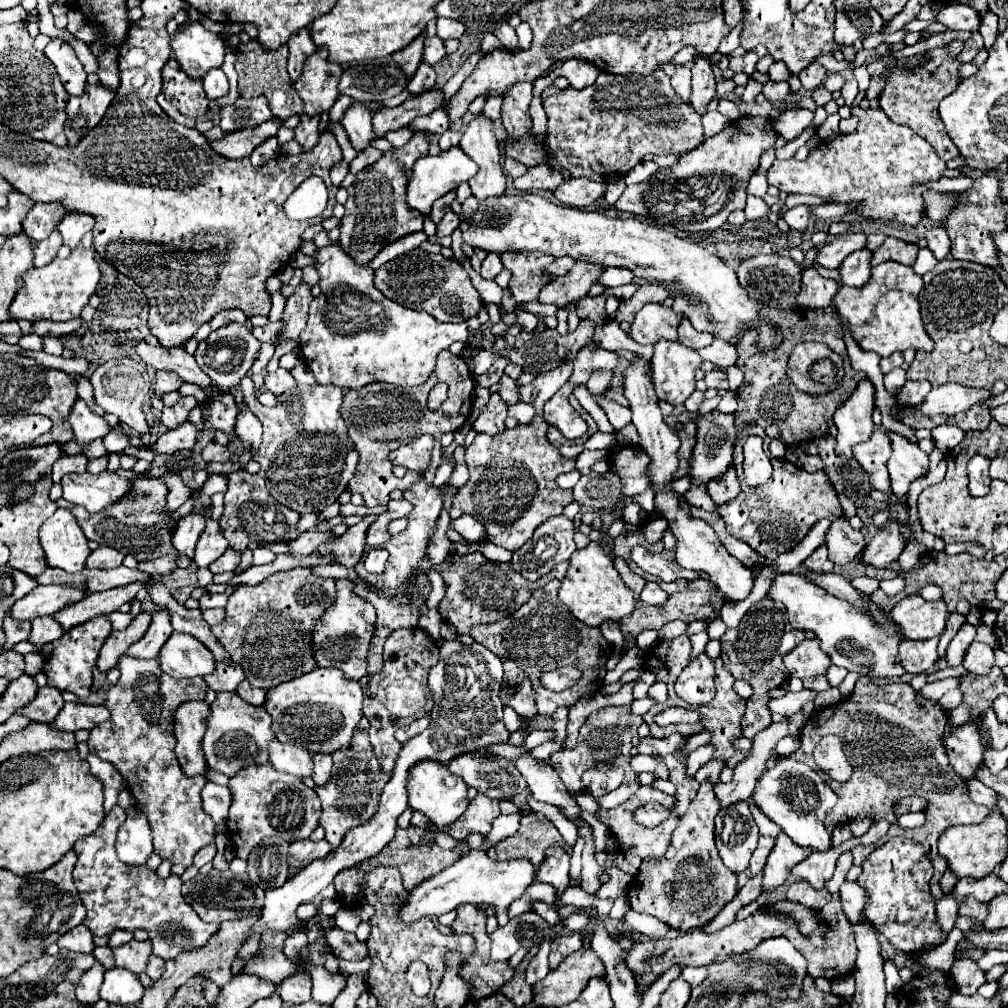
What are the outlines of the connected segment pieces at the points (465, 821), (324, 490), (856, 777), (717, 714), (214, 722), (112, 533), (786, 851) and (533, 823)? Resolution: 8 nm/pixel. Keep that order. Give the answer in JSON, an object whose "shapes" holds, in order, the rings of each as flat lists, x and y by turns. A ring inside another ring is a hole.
{"shapes":[[[477,794,471,800,471,806,467,810,467,814,463,814,449,828,437,828,437,826,429,826,429,830,433,830,433,835,441,831,451,835,457,840,466,839,471,832,479,832,479,834,489,834,491,832,491,822,493,818,497,818,499,812,499,802,491,800,483,794]],[[243,377,240,387,251,412,263,424,263,440,251,458,261,464,259,474,263,474,269,494,297,514,317,514,331,506,347,490,359,464,359,454,339,414,343,390,319,384,295,386,277,398,277,406,267,408,257,399,251,377]],[[861,676,857,680,857,684,855,684,853,696,843,698,833,706,819,708,819,710,815,710,811,714,811,718,807,720,807,724,801,730,800,747,789,755,799,762,815,767,813,751,816,744,812,740,813,736,821,738,821,736,827,736,827,734,835,734,835,736,841,738,841,742,845,746,847,760,853,766,853,776,851,776,849,782,835,782,829,776,825,776,824,779,827,779,827,782,831,784,833,792,839,798,837,804,833,806,833,810,827,814,825,826,839,826,839,824,847,824,851,818,867,816,871,820,887,820,887,822,891,822,893,828,899,828,897,816,893,812,893,808,897,804,897,798,903,798,903,796,921,796,921,798,925,798,927,804,929,804,927,806,927,822,921,828,913,830,913,838,917,842,921,842,923,846,927,846,929,860,931,860,931,864,935,868,935,874,933,874,933,880,931,880,931,894,933,894,935,900,939,900,943,896,943,892,939,888,939,882,941,882,943,872,947,870,947,860,935,850,935,842,937,842,939,834,943,834,943,830,947,830,953,824,979,824,989,814,989,810,985,806,975,806,967,798,965,780,955,776,955,772,951,770,951,766,947,762,947,754,943,750,943,728,945,728,945,724,947,724,947,714,945,714,943,706,939,702,923,698,921,692,913,690,911,684,897,682,897,684,881,684,881,686,877,686,869,678]],[[725,668,715,671,716,695,709,708,697,708,701,712,701,726,713,734,715,756,729,758,733,756,733,740,743,736,741,718,745,714,745,700,733,690,732,674]],[[217,692,215,702,211,704,211,714,207,718,207,732,201,740,205,762,211,770,219,770,231,778,243,766,267,764,267,742,273,738,275,734,271,730,271,716,263,706,251,706,235,692]],[[183,450,173,456,155,456,153,466,147,470,155,478,145,478,145,480,137,478,135,480,135,494,131,494,131,498,123,498,123,502,117,502,115,506,109,506,107,510,103,510,99,514,87,514,87,510,83,510,81,506,73,506,71,514,77,518,87,540,95,540,101,546,111,546,123,554,133,554,137,558,147,556,149,560,159,558,169,552,177,554,177,550,171,546,173,534,167,528,167,522,171,516,163,516,163,508,165,508,165,500,167,500,169,490,167,490,165,482,161,482,161,474,173,470,175,464,183,458,187,458,189,454,191,454,189,450],[163,464,169,464,169,466,163,466],[155,506,159,506,159,510,155,510]],[[779,834,775,840,775,846,767,858,765,870,763,870,763,882,761,888,763,890,775,890,781,884,785,884,785,880,791,874,791,868,795,864,799,864,801,860,805,860,809,856,811,850,807,848,799,848,791,842,791,838,787,838,785,834]],[[531,812,521,816,521,828,517,830,517,834,499,842,491,852,497,860,525,856,539,870,539,866,543,864,543,854,551,846,561,846,565,850,569,848,563,842,559,830,543,814]]]}

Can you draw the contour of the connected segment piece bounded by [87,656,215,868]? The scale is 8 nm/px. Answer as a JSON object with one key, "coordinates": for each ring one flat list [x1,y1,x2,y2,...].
{"coordinates":[[121,656,119,670,121,678,109,690,105,700,111,718,91,730,87,740,89,752,111,762,125,778,129,792,137,800,135,806,149,818,155,852,161,858,187,868,193,864,193,856,215,840,215,822,201,808,201,790,207,784,207,778,201,776,201,780,195,780,183,776,173,754,173,712,183,702,204,701,208,685,202,677,183,679,183,682,174,680,160,671,157,660,143,662]]}

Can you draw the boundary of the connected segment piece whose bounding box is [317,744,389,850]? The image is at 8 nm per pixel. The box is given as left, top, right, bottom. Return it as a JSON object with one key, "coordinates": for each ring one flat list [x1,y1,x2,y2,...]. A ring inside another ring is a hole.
{"coordinates":[[353,744,349,748,337,750,335,754,339,754,339,756,333,758,333,774,331,774,329,782,321,790,317,790,321,808,323,808,319,824,325,828,325,840,331,844,331,850,339,848,339,844,343,842,345,834,351,828,365,824,377,812,383,788,389,782,389,774,381,772,381,764,375,758,371,748,357,744,355,758,353,758]]}

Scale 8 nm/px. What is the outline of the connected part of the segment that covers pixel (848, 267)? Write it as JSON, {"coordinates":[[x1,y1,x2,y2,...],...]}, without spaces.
{"coordinates":[[865,248,849,254,839,266,841,284,853,286,853,288,861,288,863,284,867,284,869,278,871,278,869,262,871,262,871,252,865,250]]}

